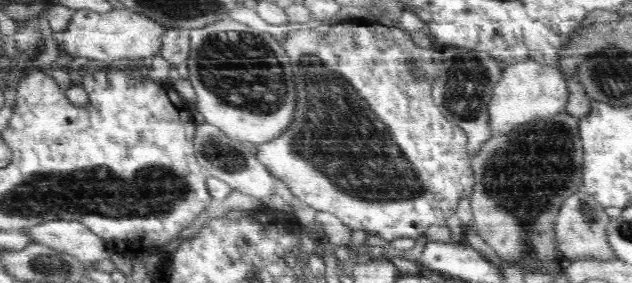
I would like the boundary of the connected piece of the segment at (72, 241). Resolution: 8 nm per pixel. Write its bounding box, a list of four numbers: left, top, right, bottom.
[25,219,114,264]

